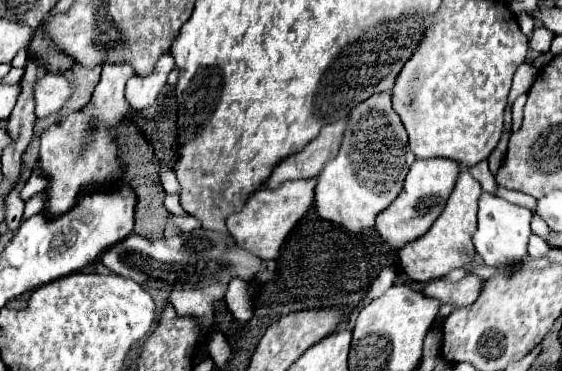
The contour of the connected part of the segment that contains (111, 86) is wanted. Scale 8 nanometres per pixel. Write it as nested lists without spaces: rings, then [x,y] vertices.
[[[106,65],[90,103],[70,113],[64,121],[50,125],[40,135],[40,171],[48,177],[46,215],[58,217],[74,207],[88,185],[106,185],[120,173],[114,129],[128,117],[130,105],[124,99],[124,85],[134,75],[130,65]]]

